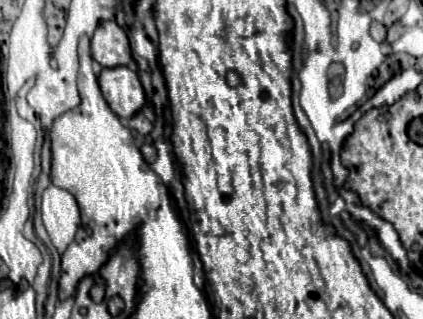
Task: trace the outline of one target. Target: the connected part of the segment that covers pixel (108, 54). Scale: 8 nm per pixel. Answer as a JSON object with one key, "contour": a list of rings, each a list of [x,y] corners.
{"contour":[[[115,21],[99,23],[95,35],[91,37],[91,53],[101,67],[127,65],[131,61],[127,33]]]}

